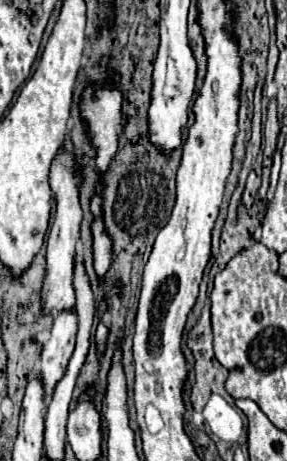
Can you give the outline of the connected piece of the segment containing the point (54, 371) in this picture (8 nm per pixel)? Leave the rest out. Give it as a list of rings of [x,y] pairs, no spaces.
[[[75,310],[59,312],[53,320],[51,336],[43,346],[39,360],[41,382],[45,382],[45,402],[49,402],[57,382],[65,376],[65,366],[69,364],[69,358],[75,348],[75,336],[77,336]]]

